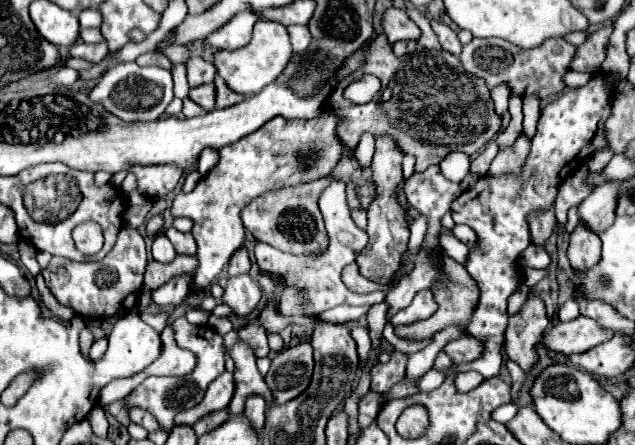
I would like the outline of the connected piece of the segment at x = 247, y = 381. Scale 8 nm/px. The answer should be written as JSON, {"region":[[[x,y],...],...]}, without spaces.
{"region":[[[238,341],[232,349],[230,349],[230,357],[236,363],[236,371],[234,371],[234,381],[236,381],[236,393],[228,405],[230,413],[242,413],[244,411],[244,401],[248,397],[260,395],[264,397],[266,405],[274,405],[276,399],[272,397],[272,391],[268,389],[264,377],[258,373],[256,369],[256,357],[252,353],[252,347],[246,345],[244,341]]]}

